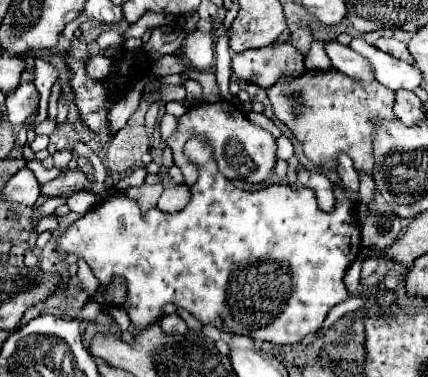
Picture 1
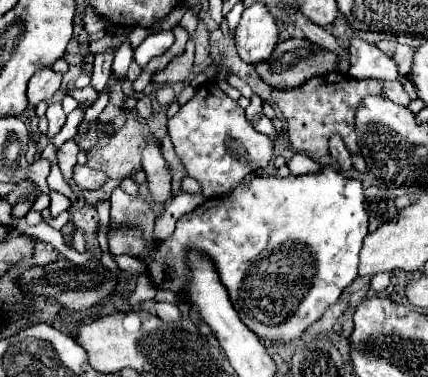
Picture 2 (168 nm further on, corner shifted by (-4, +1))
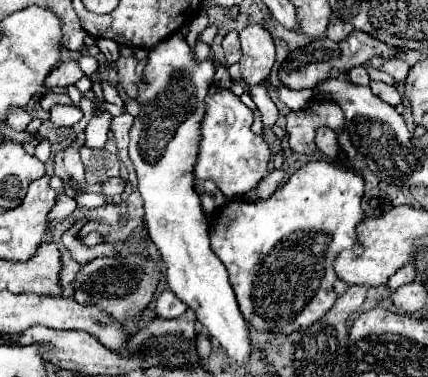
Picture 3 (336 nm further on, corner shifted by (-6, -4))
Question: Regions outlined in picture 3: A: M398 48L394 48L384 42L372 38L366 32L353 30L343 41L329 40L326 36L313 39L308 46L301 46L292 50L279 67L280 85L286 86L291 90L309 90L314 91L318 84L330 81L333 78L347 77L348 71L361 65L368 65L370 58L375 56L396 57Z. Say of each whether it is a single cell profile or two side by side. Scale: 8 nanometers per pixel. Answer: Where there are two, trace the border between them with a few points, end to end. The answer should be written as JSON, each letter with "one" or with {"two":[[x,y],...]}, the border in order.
{"A":"one"}

